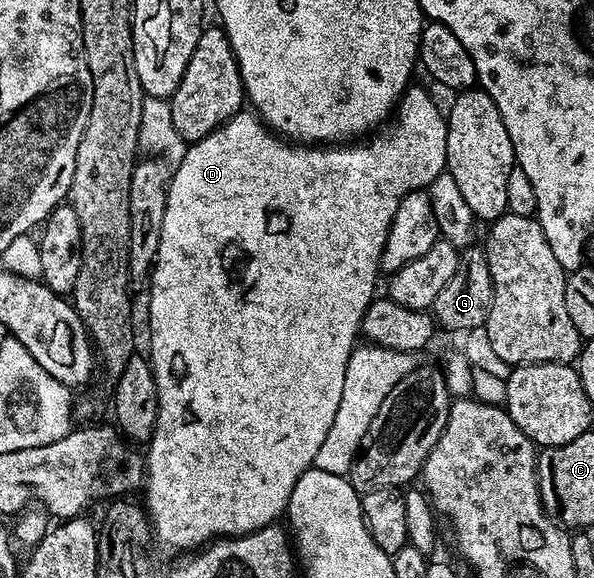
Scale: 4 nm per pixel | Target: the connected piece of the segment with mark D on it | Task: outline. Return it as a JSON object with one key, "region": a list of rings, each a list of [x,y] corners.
{"region":[[[410,84],[401,96],[392,124],[352,147],[306,147],[301,143],[294,144],[274,133],[256,112],[242,111],[211,131],[211,135],[192,142],[186,148],[181,162],[172,170],[167,189],[167,207],[163,211],[163,227],[159,231],[157,260],[153,263],[153,271],[147,282],[147,356],[157,388],[157,418],[147,442],[149,450],[143,453],[143,505],[149,515],[152,536],[156,544],[158,541],[163,548],[181,553],[177,555],[185,555],[200,550],[214,539],[242,537],[245,533],[254,533],[274,524],[277,516],[280,513],[282,516],[288,510],[295,483],[299,483],[301,476],[313,468],[315,455],[339,408],[343,378],[347,375],[347,359],[358,344],[363,315],[378,292],[377,273],[382,272],[381,256],[389,228],[395,219],[395,211],[399,211],[403,195],[429,187],[440,173],[442,176],[446,172],[447,117],[443,109],[433,102],[432,95],[417,84]]]}

